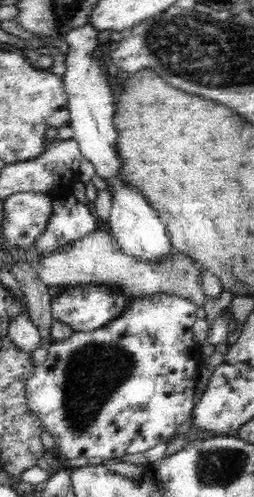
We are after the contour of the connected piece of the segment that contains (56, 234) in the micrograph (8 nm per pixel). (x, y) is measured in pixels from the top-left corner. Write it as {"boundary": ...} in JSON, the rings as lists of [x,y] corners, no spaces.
{"boundary":[[[72,194],[68,198],[56,198],[52,202],[52,216],[46,230],[38,236],[34,246],[36,252],[49,252],[52,249],[80,240],[82,236],[96,229],[96,218],[90,203],[83,204]]]}

